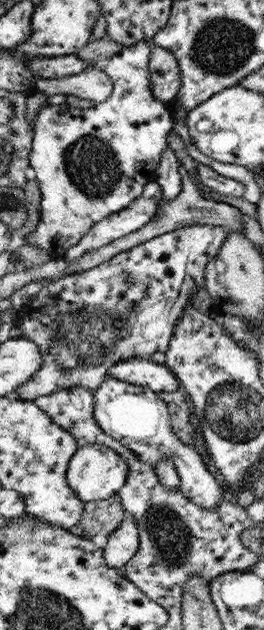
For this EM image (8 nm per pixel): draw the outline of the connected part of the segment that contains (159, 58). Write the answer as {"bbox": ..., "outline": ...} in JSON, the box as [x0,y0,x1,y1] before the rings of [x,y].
{"bbox":[150,45,181,102],"outline":[[[154,45],[150,50],[150,82],[154,96],[161,102],[175,100],[181,86],[181,70],[177,58],[167,49]]]}

